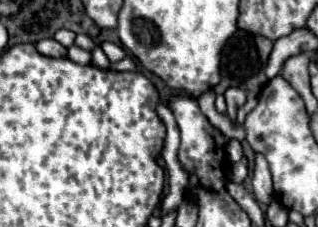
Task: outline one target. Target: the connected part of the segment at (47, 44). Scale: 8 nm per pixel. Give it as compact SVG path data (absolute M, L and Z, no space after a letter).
M41 39L37 43L37 51L47 57L65 57L67 55L67 49L63 45L59 45L55 39Z

